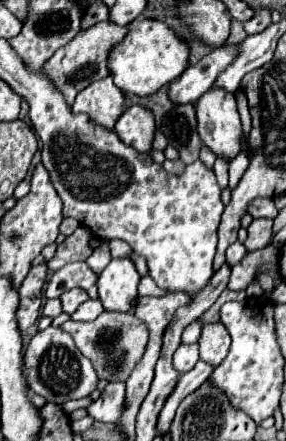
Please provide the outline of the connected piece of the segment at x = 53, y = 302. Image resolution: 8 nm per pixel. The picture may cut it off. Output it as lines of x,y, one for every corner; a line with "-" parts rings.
48,299
44,309
42,309
42,315
46,317
58,317
62,313
62,301
60,299

